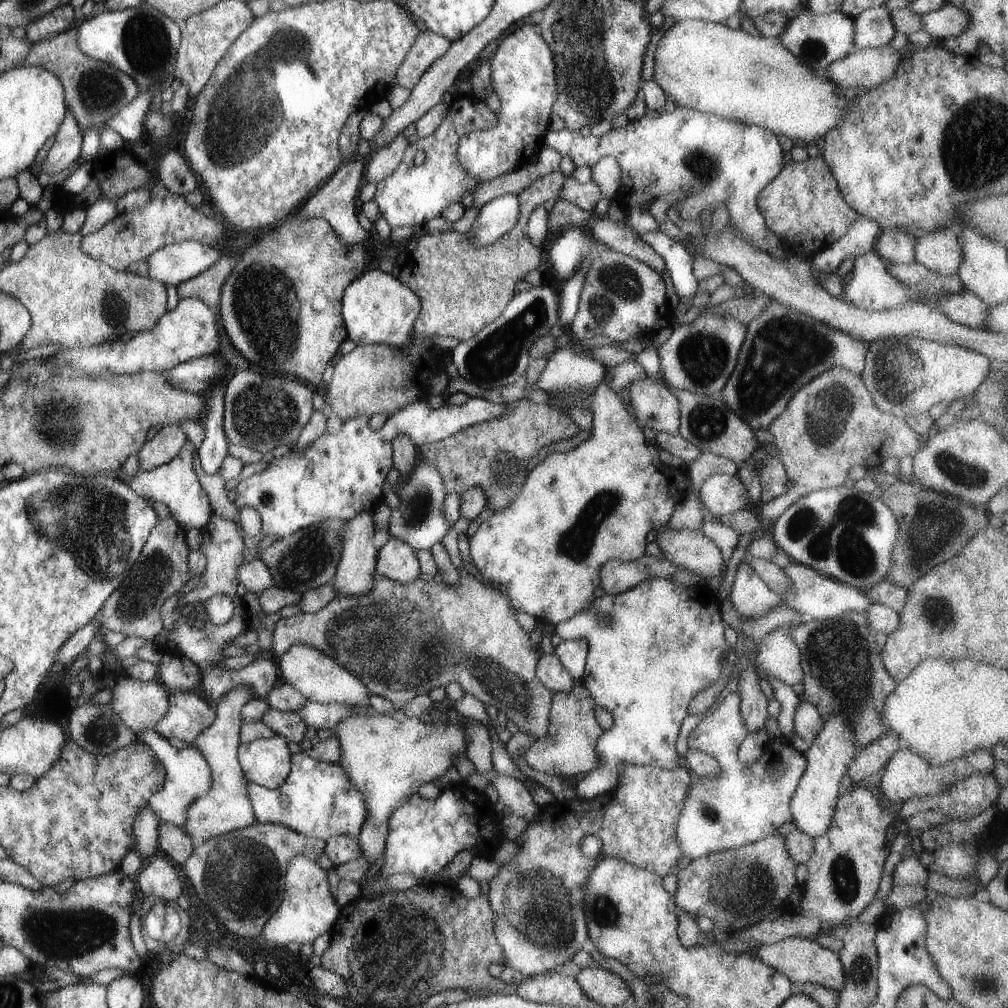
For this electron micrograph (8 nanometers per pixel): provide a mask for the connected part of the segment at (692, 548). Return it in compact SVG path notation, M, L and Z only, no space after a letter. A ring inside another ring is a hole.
M666 526L658 530L656 542L667 561L706 579L722 577L725 572L723 554L701 530Z

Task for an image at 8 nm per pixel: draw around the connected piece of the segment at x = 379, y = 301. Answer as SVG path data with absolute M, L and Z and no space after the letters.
M379 269L360 273L346 287L341 300L341 315L348 339L357 345L382 343L390 348L409 347L420 311L420 297L392 274Z

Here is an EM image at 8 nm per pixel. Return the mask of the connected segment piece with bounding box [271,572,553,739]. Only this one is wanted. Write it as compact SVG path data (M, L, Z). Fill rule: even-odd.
M461 572L455 585L444 583L440 578L398 583L375 573L371 589L363 595L336 595L317 613L282 616L275 624L271 649L282 656L296 643L313 646L347 668L364 683L370 694L384 697L398 710L413 698L428 695L434 688L458 682L464 693L475 696L485 705L495 706L520 730L539 739L548 732L553 692L538 680L535 668L539 652L531 646L529 633L518 625L514 615L505 594L482 584L467 572Z

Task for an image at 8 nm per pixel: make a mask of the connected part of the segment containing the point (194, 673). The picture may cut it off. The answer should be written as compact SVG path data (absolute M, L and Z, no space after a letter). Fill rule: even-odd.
M162 654L158 662L158 680L170 692L194 690L202 682L202 669L178 654Z

